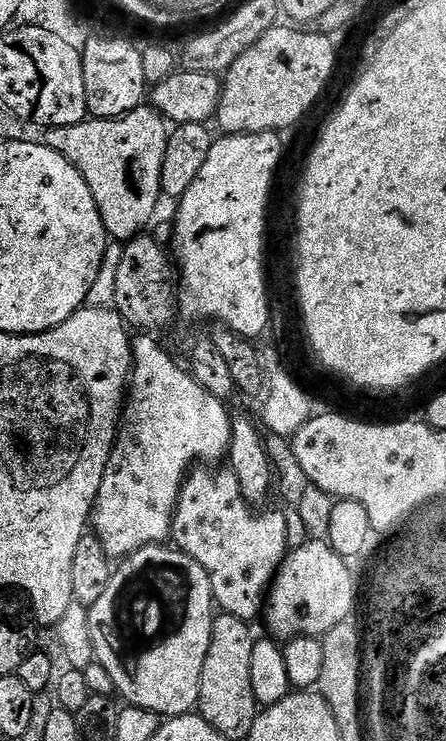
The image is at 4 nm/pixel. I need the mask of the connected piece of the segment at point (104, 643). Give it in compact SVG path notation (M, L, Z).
M164 542L147 544L123 557L113 567L102 598L88 608L95 663L106 666L116 692L124 695L129 705L156 712L162 718L189 715L199 705L202 666L206 666L214 619L212 583L206 570L181 549L168 546Z

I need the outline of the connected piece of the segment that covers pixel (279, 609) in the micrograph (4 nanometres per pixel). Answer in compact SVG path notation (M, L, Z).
M312 538L309 544L301 548L293 547L288 555L284 557L279 572L268 589L266 597L266 617L268 616L268 628L273 637L287 642L293 636L314 636L323 637L338 622L349 619L353 614L352 607L356 604L356 580L343 556L340 556L332 548L331 543L320 538Z

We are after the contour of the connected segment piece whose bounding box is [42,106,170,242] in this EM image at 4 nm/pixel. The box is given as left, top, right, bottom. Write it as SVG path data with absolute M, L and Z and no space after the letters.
M141 106L117 120L87 118L78 125L49 127L43 134L43 143L66 157L90 186L113 241L127 242L148 228L156 203L162 200L162 158L170 135L169 125L155 108Z

